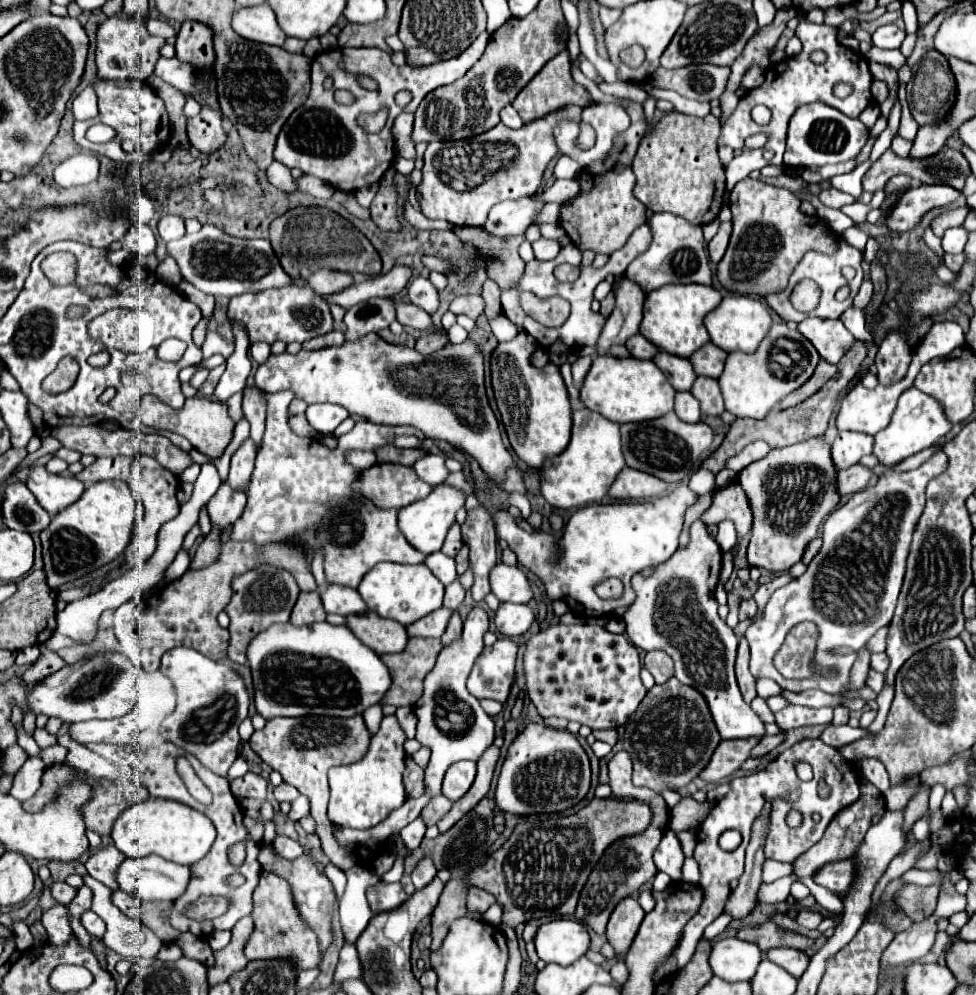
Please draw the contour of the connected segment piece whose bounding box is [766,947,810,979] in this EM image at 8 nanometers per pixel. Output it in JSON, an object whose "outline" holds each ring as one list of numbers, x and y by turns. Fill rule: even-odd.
{"outline":[[776,947,776,949,770,949,768,955,766,955,772,963,780,965,782,969,786,969,792,977,800,979,802,973,806,971,808,963,810,963,810,957,804,953,804,951,798,951,798,949,786,949,786,947]]}

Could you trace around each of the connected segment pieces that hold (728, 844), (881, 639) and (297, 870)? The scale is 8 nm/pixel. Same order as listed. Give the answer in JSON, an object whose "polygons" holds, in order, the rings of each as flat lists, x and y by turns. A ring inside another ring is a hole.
{"polygons":[[[724,831,720,835,720,847,724,851,734,851,742,843,742,835,738,831]],[[888,627,878,629,878,633,866,643,866,649,868,649,870,653,880,653,880,651,884,651,884,649,886,649,886,633,888,633]],[[262,843,262,851,258,855,258,861,262,863,262,869,266,871,274,871,276,875,282,875,282,879,286,879,294,891,294,901,298,911,302,913,302,917,306,919,306,923,312,925,314,933,318,935,318,945,322,947,322,953,328,949,328,945,332,943,332,933,330,933,330,917,332,917,332,905,336,901,334,895,334,887,328,881,326,875,322,875,318,871,318,867,314,865,314,861,306,855,302,855,300,859,294,861,286,861,286,859,278,859,276,853,272,851,272,847,268,843]]]}

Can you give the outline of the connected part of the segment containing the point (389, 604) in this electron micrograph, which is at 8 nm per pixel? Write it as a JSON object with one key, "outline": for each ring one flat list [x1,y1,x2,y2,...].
{"outline":[[378,563,372,567,362,583,358,585,358,593,362,595,364,603,370,611,378,613,380,617,394,619,402,625,410,625,424,615,436,611,442,607,444,597,444,585,432,575,432,571,420,563,420,565,398,565,398,563]]}

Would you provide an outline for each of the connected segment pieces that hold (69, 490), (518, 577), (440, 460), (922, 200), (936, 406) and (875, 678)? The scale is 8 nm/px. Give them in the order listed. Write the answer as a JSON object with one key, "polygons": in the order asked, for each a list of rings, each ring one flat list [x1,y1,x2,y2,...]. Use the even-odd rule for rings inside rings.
{"polygons":[[[34,465,30,469,26,485,52,517,78,501,84,493,84,485,76,477,48,473,44,465]],[[498,563,494,571,490,571,490,587,498,601,510,603,528,603,532,599,530,583,520,567,510,567]],[[426,453,422,455,418,461,414,461,412,465,414,473,426,481,428,485,436,487,440,483,444,483,446,475,448,475,448,469,444,465,444,455,432,455,432,453]],[[920,185,916,189,908,189,886,213,884,225,892,231,910,231,914,225,918,225,926,211,934,207,946,207,958,197,960,191,954,191,954,187,946,185]],[[910,387,900,395,896,411,894,411,888,427,874,435,874,451,872,453,876,455,876,459,882,467,894,467,900,461,904,461,906,457,910,457,926,447,936,445,936,441,942,439,950,431,950,427,952,425,948,423,942,405,936,399,932,399,930,395,918,391,916,387]],[[868,671,868,679,866,679,866,685,874,691,874,693,880,693,882,687,884,687,884,675,882,673,876,673,876,671]]]}

